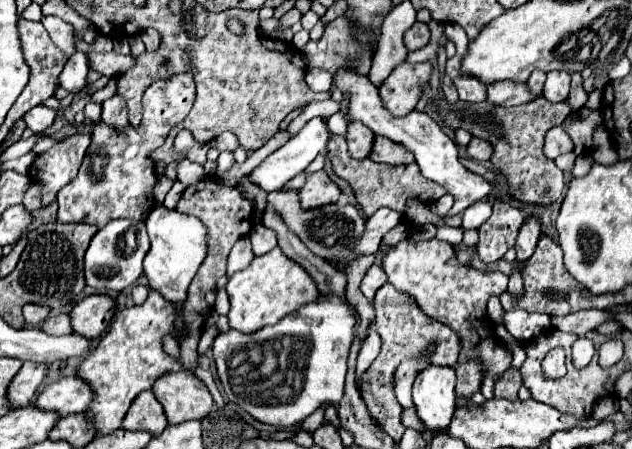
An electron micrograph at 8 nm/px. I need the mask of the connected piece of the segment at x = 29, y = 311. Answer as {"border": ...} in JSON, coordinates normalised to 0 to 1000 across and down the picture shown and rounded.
{"border":[[[41,677],[38,682],[38,713],[44,717],[44,722],[54,722],[54,726],[60,726],[60,722],[66,722],[76,704],[79,704],[79,686],[73,686],[73,682],[57,682],[57,677]]]}

